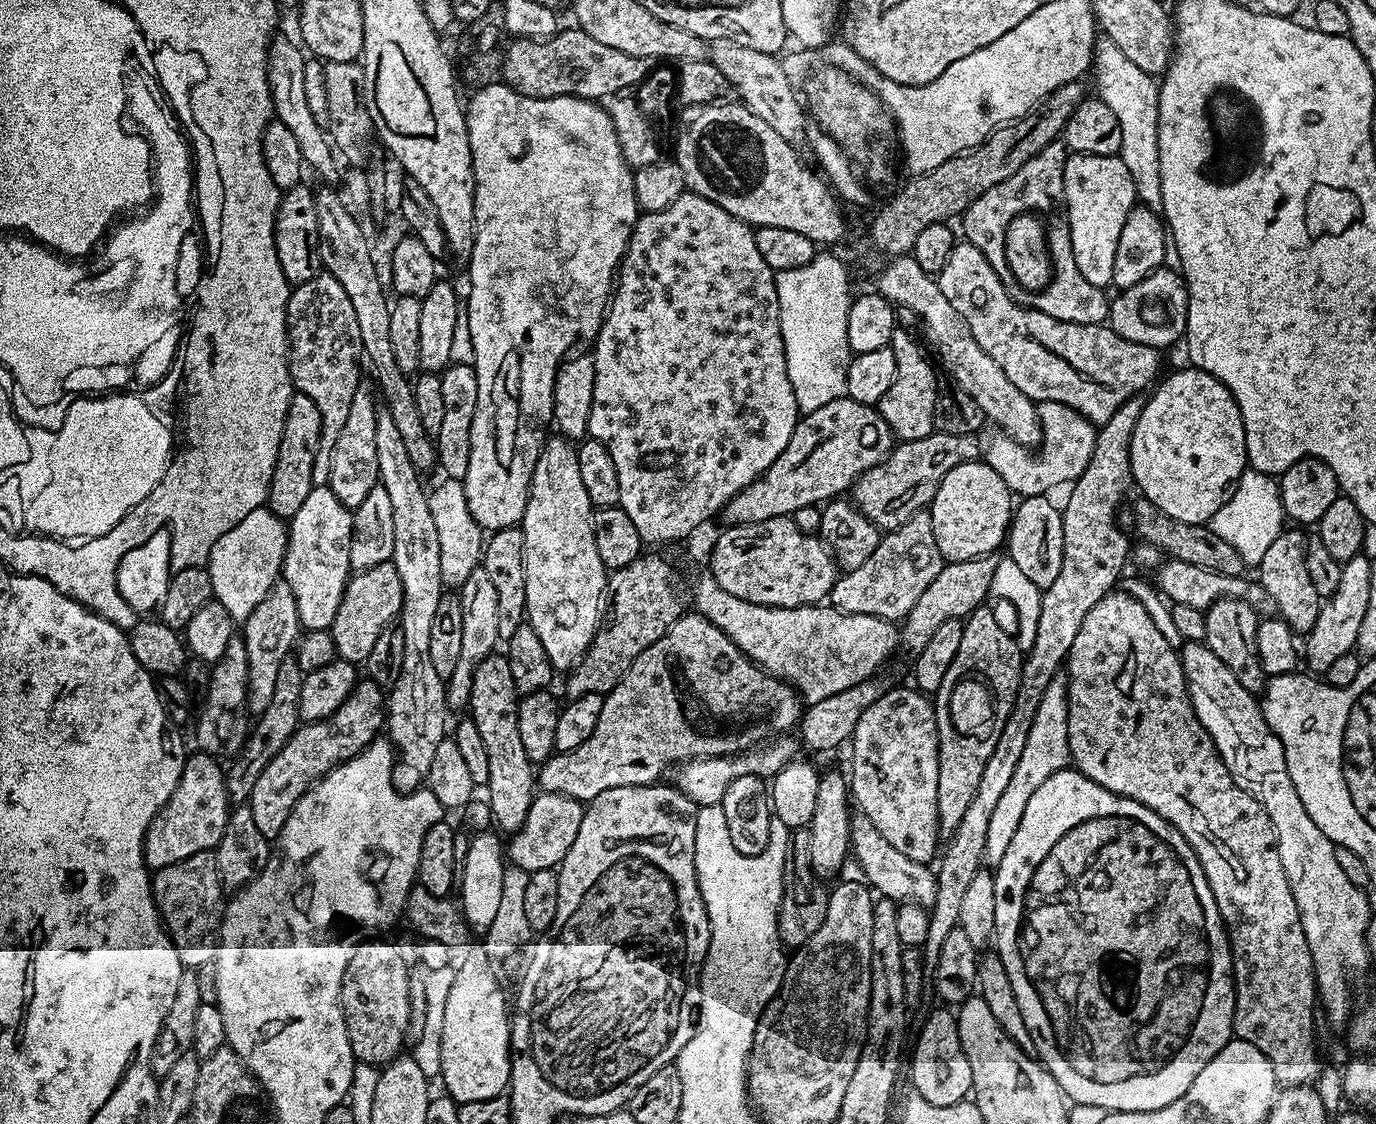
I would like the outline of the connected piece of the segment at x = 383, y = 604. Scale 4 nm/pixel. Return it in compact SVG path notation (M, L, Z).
M391 560L349 575L348 585L342 594L342 606L338 606L338 614L334 616L330 629L337 657L357 666L367 662L370 650L374 650L374 642L378 642L378 634L382 634L382 630L389 628L399 617L403 601L402 578Z

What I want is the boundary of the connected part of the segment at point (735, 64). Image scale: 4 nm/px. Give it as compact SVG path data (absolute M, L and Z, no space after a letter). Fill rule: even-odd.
M718 40L711 45L710 59L714 66L718 66L718 70L722 70L722 74L728 79L729 85L740 94L739 99L745 108L749 108L754 114L758 114L758 118L762 118L762 122L766 122L766 126L771 126L778 134L782 134L782 138L786 138L786 142L790 142L793 146L800 146L805 143L806 132L804 136L804 116L806 120L806 108L796 97L797 89L790 82L790 78L786 78L786 70L783 63L773 53L763 52L762 50L750 50L750 46L738 46L738 42L730 42L729 40Z

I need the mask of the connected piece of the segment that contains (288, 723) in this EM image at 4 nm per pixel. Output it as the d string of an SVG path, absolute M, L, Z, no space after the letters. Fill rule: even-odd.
M289 658L278 666L278 683L274 685L274 698L270 706L266 706L264 712L259 713L256 728L260 731L260 736L249 735L245 739L242 751L235 757L232 765L226 768L226 790L228 799L233 805L240 806L252 797L254 782L258 782L258 774L266 770L266 766L290 742L290 738L301 727L300 710L298 708L299 699L302 698L302 682L304 681L304 671L299 668L295 658Z

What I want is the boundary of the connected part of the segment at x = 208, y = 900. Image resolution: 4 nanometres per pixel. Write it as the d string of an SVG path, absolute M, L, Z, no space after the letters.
M212 852L194 854L182 862L174 862L174 866L162 866L151 873L152 897L156 908L160 911L160 919L164 925L174 950L178 950L178 958L185 969L195 970L204 964L215 961L218 947L218 933L220 922L224 918L226 907L226 889L220 878L220 871L216 865L216 858Z

